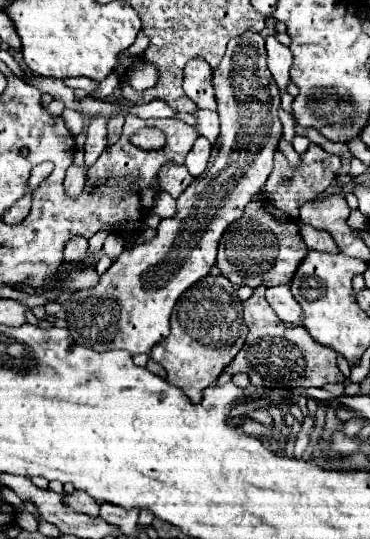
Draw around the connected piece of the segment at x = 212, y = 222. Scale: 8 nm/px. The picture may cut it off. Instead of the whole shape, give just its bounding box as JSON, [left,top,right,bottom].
[64,31,282,355]

